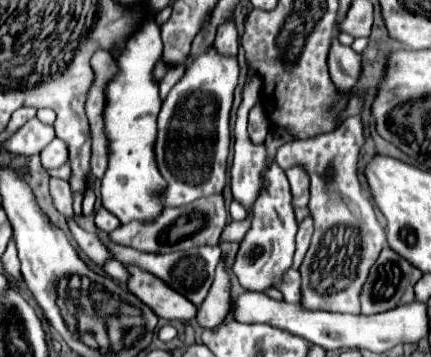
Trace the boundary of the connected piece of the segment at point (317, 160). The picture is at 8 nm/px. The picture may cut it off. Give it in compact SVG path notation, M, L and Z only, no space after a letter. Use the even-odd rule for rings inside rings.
M351 116L337 130L319 134L305 140L295 140L279 148L277 164L287 170L291 166L303 166L311 178L309 210L315 220L315 232L301 272L301 306L305 310L325 312L349 312L359 314L359 288L367 278L371 264L375 264L379 252L387 242L387 232L375 216L371 200L363 194L357 178L357 162L361 146L365 144L363 118ZM333 166L333 178L325 176L325 170ZM313 272L317 278L313 280Z

